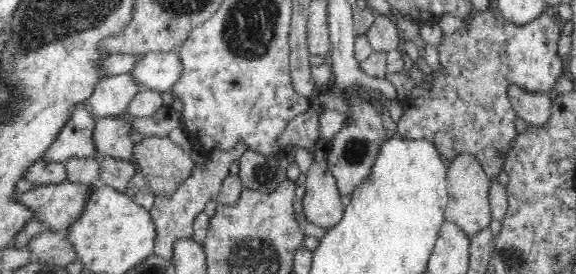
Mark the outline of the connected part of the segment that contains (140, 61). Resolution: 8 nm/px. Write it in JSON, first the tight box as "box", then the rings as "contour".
{"box":[128,50,181,92],"contour":[[[175,50],[138,55],[128,75],[139,88],[167,92],[175,84],[181,63]]]}

